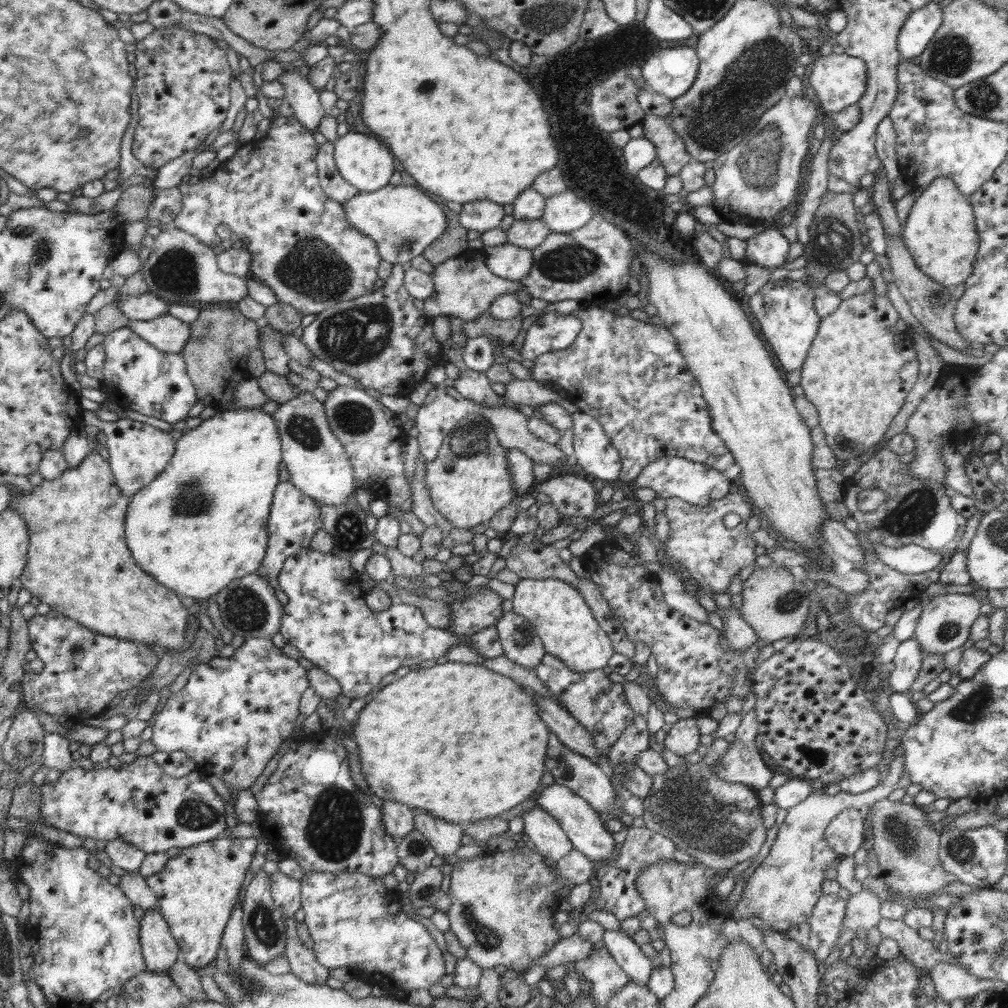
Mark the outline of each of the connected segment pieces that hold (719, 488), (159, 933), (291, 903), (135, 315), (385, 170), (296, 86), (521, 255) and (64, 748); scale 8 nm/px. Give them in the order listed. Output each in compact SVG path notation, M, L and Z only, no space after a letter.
M664 456L638 474L636 484L639 487L650 487L656 491L656 496L664 498L680 498L694 505L708 505L713 500L718 500L729 493L731 480L719 470L710 468L705 464L691 461L687 458Z
M144 910L140 921L140 944L146 969L155 973L168 970L180 957L181 947L170 934L159 910Z
M281 871L270 876L271 896L274 904L283 910L283 915L293 918L301 907L301 882Z
M150 292L138 296L119 296L118 307L130 320L154 320L168 314L170 302Z
M348 131L334 142L333 158L338 172L360 193L370 193L385 188L396 171L394 158L388 152L386 144L382 144L375 136L366 136L356 131Z
M291 67L283 69L277 80L284 86L284 101L294 109L294 117L311 132L316 131L327 110L320 103L319 90Z
M506 243L498 246L482 247L487 252L486 265L496 276L510 281L520 281L532 269L531 249L520 248Z
M45 733L43 738L43 764L58 772L66 772L77 765L77 754L70 752L69 741L59 733Z

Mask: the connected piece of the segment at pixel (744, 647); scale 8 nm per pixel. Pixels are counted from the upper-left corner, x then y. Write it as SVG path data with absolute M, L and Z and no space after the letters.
M736 608L725 611L724 628L725 631L722 634L730 651L744 653L761 642L756 632L738 614Z

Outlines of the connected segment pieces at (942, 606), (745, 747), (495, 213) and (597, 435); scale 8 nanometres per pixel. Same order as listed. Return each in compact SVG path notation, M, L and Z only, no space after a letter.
M946 593L929 599L922 608L915 640L918 642L923 654L945 655L946 653L962 647L971 636L974 622L981 616L981 602L970 594Z
M751 709L741 720L735 732L736 742L731 750L723 755L723 760L714 767L716 775L734 783L746 784L756 790L762 790L770 784L775 775L766 765L755 742L758 730L756 709Z
M480 200L462 206L459 222L468 230L477 230L483 233L486 230L500 227L500 222L504 216L506 214L502 205L488 200Z
M577 411L571 416L573 421L573 456L576 459L577 465L587 472L592 474L598 484L607 483L612 480L618 480L620 470L622 470L622 463L620 462L620 455L618 449L612 445L610 438L604 433L602 425L584 412Z

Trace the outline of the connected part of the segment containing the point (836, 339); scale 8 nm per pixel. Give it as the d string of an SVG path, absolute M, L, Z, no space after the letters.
M872 288L866 294L844 299L832 314L821 318L816 338L801 366L800 385L804 396L817 409L826 444L843 464L862 456L884 438L890 422L905 406L906 396L916 384L918 374L920 361L912 342L909 342L904 319L888 296L878 296Z

